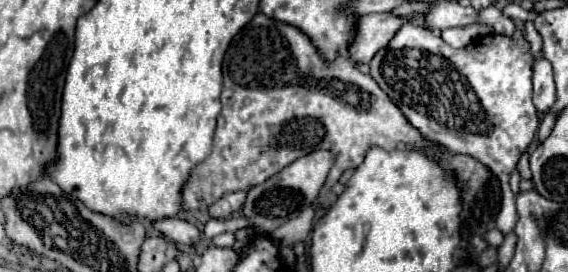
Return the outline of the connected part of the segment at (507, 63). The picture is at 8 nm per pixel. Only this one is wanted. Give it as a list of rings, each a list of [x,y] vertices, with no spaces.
[[[405,23],[397,35],[377,51],[369,67],[369,75],[425,139],[453,153],[467,153],[497,175],[503,189],[497,229],[507,235],[517,223],[515,195],[509,189],[509,177],[539,127],[539,115],[531,101],[531,49],[525,35],[521,31],[513,37],[483,35],[467,47],[453,49],[427,27]]]

